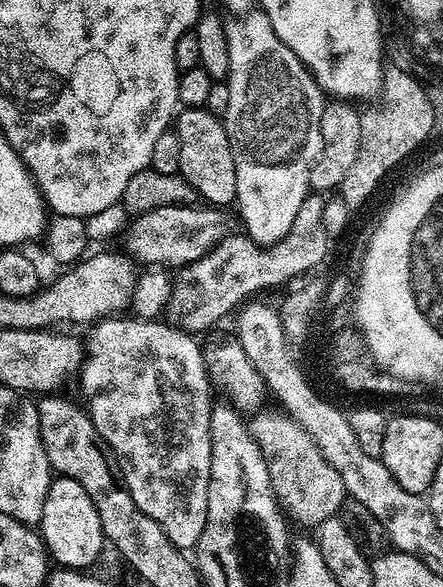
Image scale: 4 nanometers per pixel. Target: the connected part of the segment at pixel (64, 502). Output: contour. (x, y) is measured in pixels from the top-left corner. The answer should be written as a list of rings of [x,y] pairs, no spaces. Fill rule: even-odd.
[[[58,476],[51,479],[48,498],[44,498],[44,514],[40,525],[40,535],[51,561],[55,565],[75,570],[89,569],[89,564],[98,560],[102,552],[102,544],[107,543],[104,530],[100,526],[100,514],[96,506],[92,506],[92,498],[80,482],[72,482],[72,478]]]

